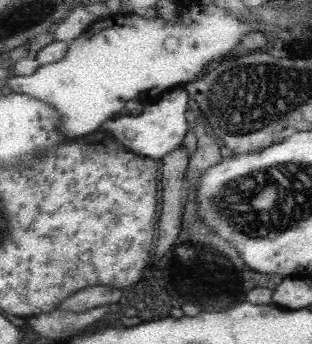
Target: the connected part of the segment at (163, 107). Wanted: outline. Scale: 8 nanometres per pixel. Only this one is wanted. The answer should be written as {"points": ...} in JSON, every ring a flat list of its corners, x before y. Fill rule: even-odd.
{"points":[[180,90,163,93,154,103,143,105,138,117,118,117,112,121,104,121,100,125,100,131,112,133,114,141,120,141,120,145,128,145,132,153,143,154,144,157,152,157,159,160,168,152,174,152,182,144,184,133,189,129,184,119,186,111,186,93]]}

